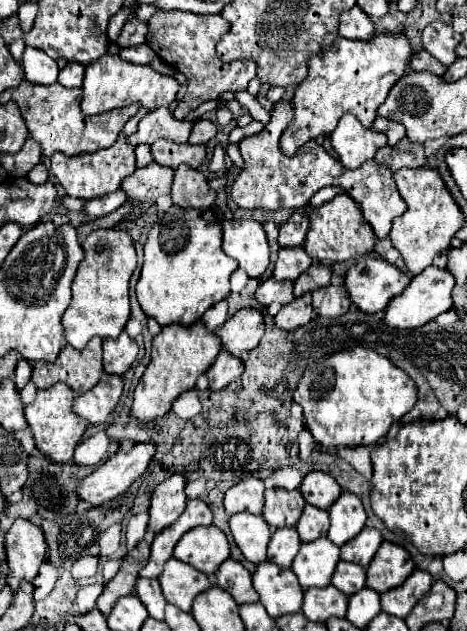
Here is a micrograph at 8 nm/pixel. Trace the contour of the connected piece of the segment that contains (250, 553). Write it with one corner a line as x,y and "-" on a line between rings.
252,513
232,515
230,533
248,561
256,565
266,561
266,549
268,549
272,533
262,515
252,515

